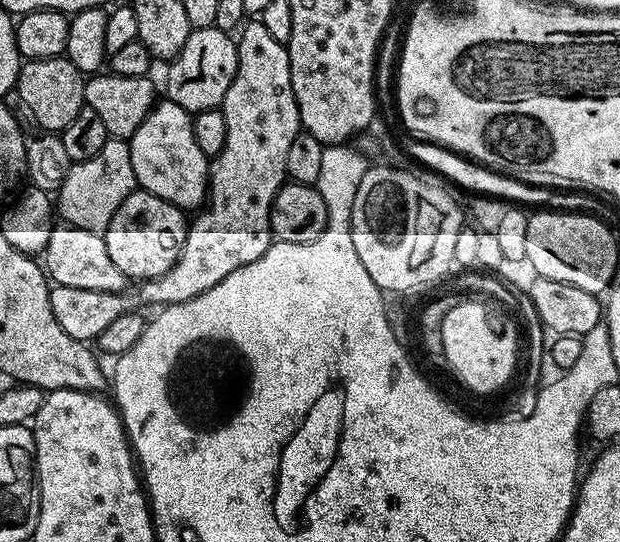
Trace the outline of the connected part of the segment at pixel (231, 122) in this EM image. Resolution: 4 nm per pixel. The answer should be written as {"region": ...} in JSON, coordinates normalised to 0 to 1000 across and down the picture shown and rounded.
{"region":[[[416,33],[392,42],[382,61],[381,79],[384,85],[381,144],[374,144],[374,159],[368,159],[368,173],[361,173],[355,194],[355,203],[361,210],[361,232],[368,232],[368,247],[361,255],[361,277],[355,277],[355,284],[337,297],[335,360],[329,382],[315,397],[321,399],[305,408],[297,454],[284,483],[261,509],[255,509],[250,517],[227,518],[221,528],[205,530],[202,539],[129,535],[123,528],[87,524],[81,533],[84,579],[90,579],[90,594],[103,601],[103,616],[110,616],[119,627],[156,629],[161,609],[169,609],[185,587],[194,587],[194,579],[221,576],[224,570],[235,572],[240,561],[266,565],[303,557],[342,535],[342,528],[361,520],[361,513],[368,513],[374,498],[387,498],[387,491],[413,483],[435,459],[439,448],[435,382],[444,358],[455,349],[463,330],[465,269],[471,269],[471,255],[477,255],[484,242],[477,173],[471,166],[468,142],[468,100],[463,83],[445,77],[445,70],[439,70],[439,63],[426,55],[423,39]]]}

